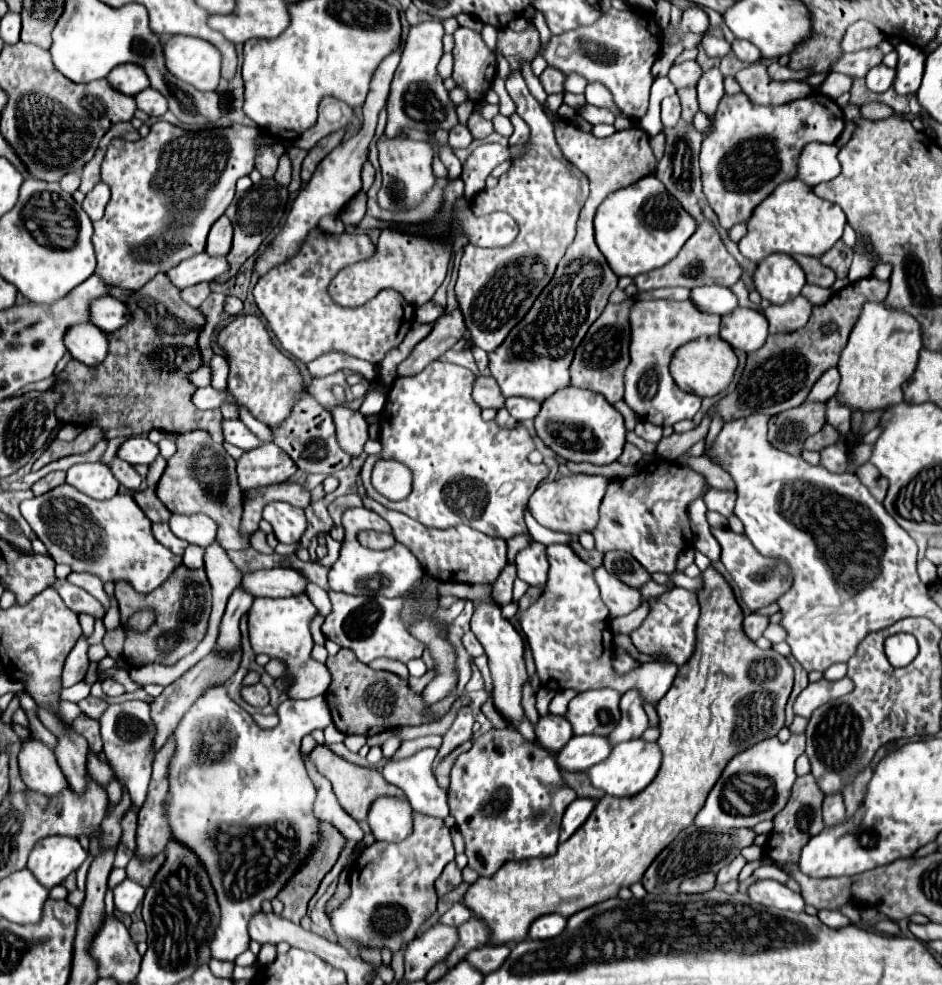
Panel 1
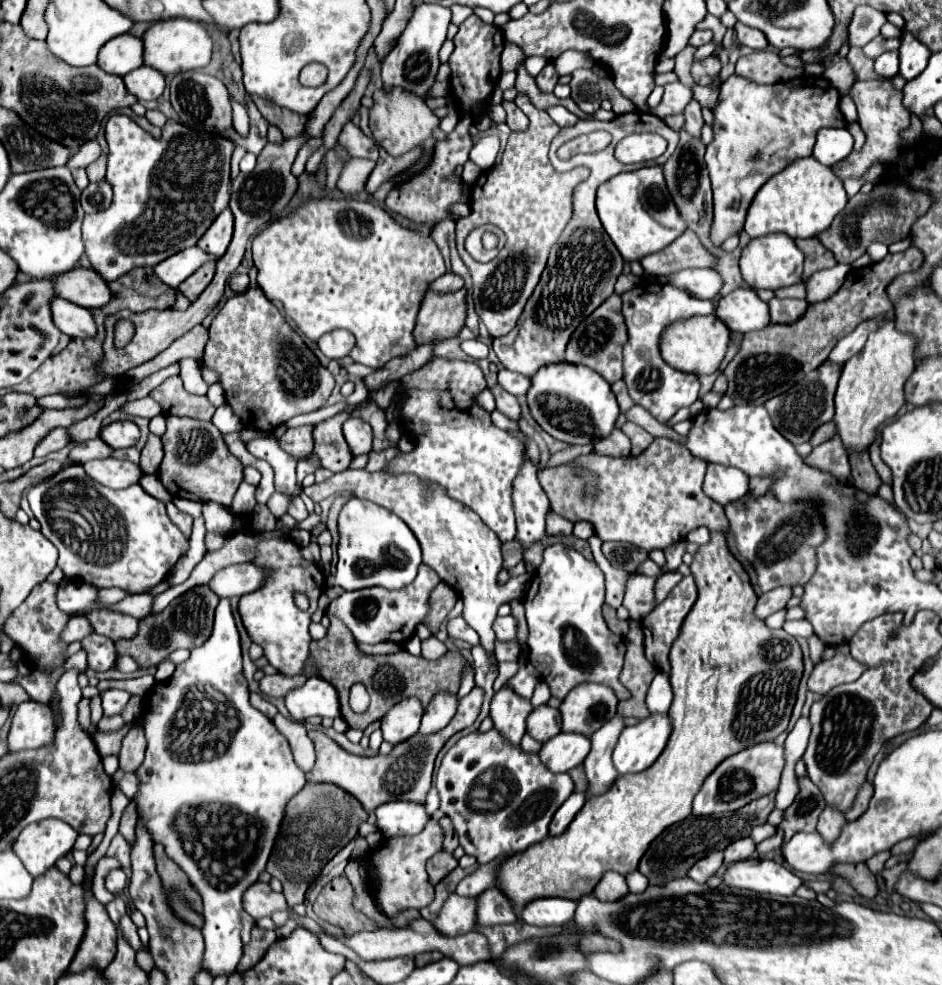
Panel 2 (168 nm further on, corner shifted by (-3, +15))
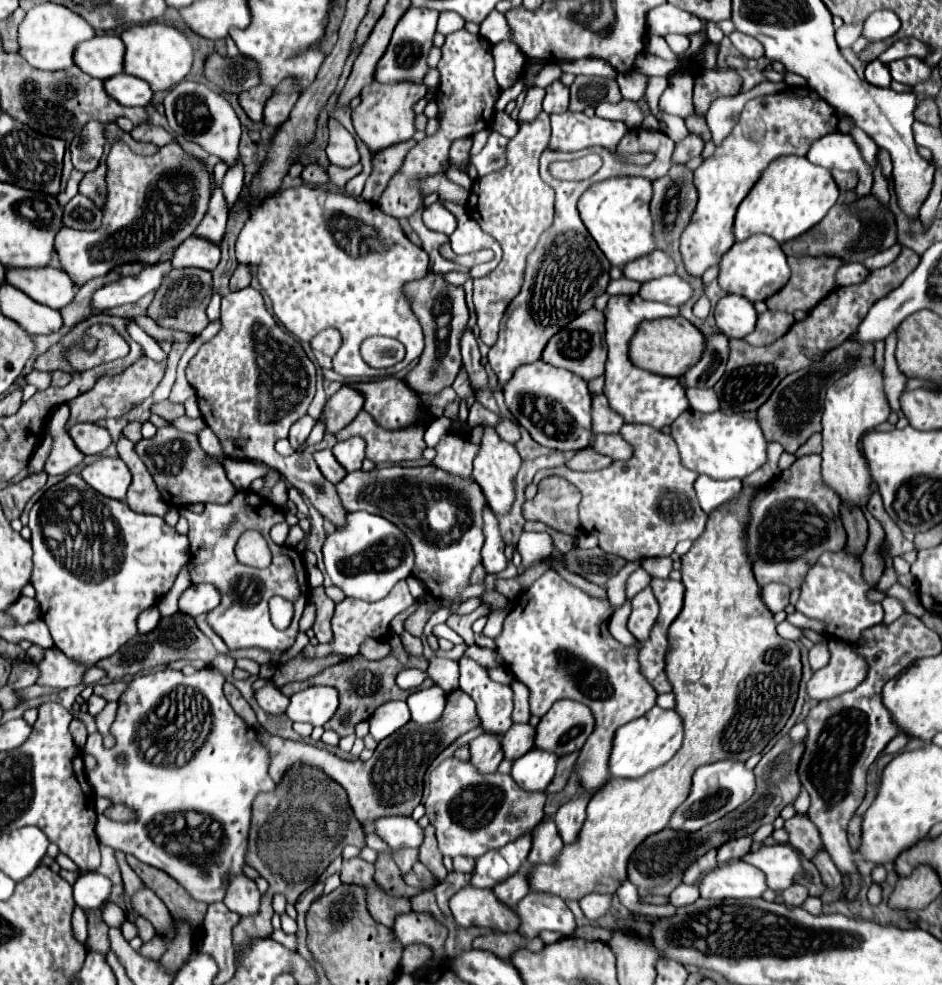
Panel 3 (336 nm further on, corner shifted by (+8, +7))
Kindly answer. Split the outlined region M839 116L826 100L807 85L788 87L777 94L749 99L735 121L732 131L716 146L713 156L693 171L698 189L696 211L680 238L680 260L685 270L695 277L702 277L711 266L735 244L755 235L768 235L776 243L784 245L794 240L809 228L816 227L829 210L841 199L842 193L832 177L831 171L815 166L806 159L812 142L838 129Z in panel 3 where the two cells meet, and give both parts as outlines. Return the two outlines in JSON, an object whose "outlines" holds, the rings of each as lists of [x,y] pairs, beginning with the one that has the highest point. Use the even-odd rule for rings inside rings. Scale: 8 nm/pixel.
{"outlines":[[[[807,85],[746,101],[732,131],[716,146],[713,156],[693,171],[698,202],[680,238],[679,258],[685,270],[702,277],[708,268],[719,264],[724,253],[735,244],[733,225],[737,209],[768,165],[780,156],[806,157],[812,142],[835,132],[838,122],[837,110]]],[[[780,156],[768,165],[739,205],[733,225],[735,241],[741,242],[755,235],[768,235],[776,243],[784,245],[804,235],[809,228],[816,227],[841,196],[831,171],[811,164],[805,157]]]]}

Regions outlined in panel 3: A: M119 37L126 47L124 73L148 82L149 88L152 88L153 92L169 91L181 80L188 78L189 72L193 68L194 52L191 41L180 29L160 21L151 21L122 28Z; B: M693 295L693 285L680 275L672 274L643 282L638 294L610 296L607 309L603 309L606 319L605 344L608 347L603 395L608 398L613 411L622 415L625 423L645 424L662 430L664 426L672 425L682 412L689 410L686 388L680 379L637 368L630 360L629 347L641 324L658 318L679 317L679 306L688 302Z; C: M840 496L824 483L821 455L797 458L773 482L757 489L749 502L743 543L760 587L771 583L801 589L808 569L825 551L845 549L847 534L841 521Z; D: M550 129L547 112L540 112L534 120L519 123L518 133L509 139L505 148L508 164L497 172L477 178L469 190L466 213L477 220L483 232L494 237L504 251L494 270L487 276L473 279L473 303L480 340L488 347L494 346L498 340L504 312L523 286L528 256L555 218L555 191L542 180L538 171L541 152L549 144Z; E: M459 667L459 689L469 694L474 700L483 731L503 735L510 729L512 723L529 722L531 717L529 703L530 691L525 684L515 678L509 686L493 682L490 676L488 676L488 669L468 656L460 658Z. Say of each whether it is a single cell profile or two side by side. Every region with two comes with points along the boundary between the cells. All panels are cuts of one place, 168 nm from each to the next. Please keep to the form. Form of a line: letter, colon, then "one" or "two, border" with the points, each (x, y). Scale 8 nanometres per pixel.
A: one
B: two, border (638, 295), (644, 299), (661, 301), (678, 307)
C: one
D: one
E: two, border (509, 686), (513, 692), (513, 722)

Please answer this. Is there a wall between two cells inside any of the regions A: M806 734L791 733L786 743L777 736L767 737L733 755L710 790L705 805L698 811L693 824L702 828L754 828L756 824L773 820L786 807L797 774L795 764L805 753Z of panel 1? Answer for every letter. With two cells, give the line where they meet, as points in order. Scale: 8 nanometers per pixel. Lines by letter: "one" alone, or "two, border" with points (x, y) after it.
A: one

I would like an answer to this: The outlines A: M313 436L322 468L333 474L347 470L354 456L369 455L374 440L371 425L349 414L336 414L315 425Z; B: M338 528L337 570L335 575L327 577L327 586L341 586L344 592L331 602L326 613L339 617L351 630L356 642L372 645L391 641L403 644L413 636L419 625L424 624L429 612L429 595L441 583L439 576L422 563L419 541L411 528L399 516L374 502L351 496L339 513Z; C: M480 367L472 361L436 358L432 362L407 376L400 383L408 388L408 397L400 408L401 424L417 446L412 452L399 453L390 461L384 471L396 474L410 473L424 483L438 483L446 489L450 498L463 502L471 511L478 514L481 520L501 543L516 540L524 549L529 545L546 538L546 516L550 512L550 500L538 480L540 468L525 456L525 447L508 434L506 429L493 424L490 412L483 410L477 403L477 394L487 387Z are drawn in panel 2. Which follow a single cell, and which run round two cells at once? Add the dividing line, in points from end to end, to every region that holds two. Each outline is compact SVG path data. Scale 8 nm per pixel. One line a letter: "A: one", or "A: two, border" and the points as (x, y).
A: two, border (348, 417), (343, 422), (341, 431), (347, 447), (353, 456)
B: two, border (421, 562), (417, 568), (416, 576), (407, 585), (399, 589), (372, 586), (344, 591)
C: two, border (524, 450), (522, 452), (521, 464), (511, 485), (511, 503), (516, 528), (515, 539)

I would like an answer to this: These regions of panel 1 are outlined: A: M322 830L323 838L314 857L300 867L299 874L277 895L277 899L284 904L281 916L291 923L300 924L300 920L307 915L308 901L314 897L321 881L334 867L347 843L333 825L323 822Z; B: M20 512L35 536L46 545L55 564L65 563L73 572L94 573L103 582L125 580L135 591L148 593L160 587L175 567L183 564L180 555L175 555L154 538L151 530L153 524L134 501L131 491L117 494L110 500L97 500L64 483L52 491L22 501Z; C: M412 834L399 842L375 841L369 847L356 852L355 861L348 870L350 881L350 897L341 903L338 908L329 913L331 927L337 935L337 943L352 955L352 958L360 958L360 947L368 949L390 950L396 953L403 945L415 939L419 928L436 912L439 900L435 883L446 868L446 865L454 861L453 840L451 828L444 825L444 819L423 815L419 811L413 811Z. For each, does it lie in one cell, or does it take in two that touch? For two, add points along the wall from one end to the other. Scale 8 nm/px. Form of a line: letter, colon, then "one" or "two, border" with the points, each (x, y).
A: one
B: one
C: one

